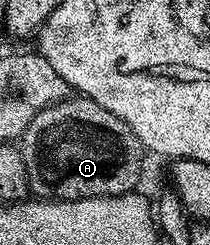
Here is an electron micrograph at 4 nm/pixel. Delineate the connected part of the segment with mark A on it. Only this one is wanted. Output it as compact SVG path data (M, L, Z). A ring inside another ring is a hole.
M68 96L37 112L29 128L25 128L21 149L35 198L68 202L121 196L132 193L143 174L145 151L133 128L121 116L113 116L101 104L82 96Z

